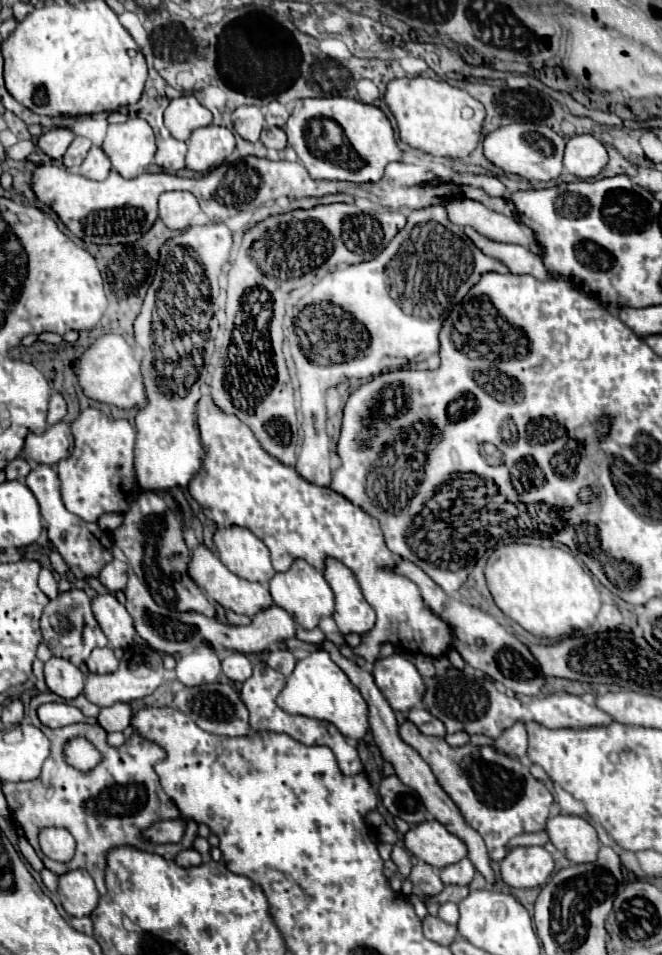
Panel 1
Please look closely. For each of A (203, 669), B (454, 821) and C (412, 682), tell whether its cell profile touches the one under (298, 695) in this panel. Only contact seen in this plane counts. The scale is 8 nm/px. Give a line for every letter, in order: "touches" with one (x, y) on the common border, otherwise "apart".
A: apart
B: touches (352, 684)
C: apart

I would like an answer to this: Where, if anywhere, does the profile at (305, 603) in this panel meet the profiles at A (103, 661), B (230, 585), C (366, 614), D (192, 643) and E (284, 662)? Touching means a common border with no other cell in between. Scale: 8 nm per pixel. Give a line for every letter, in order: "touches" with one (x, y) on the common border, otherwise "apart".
A: apart
B: touches (270, 594)
C: touches (332, 592)
D: touches (288, 613)
E: apart

